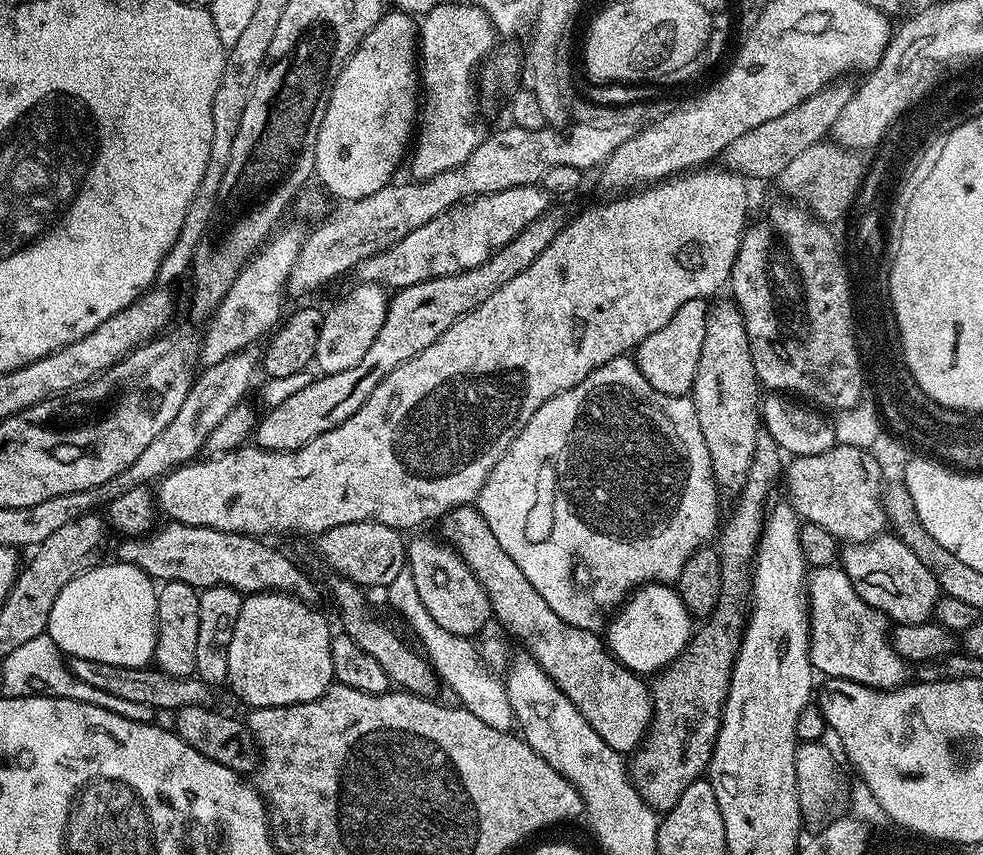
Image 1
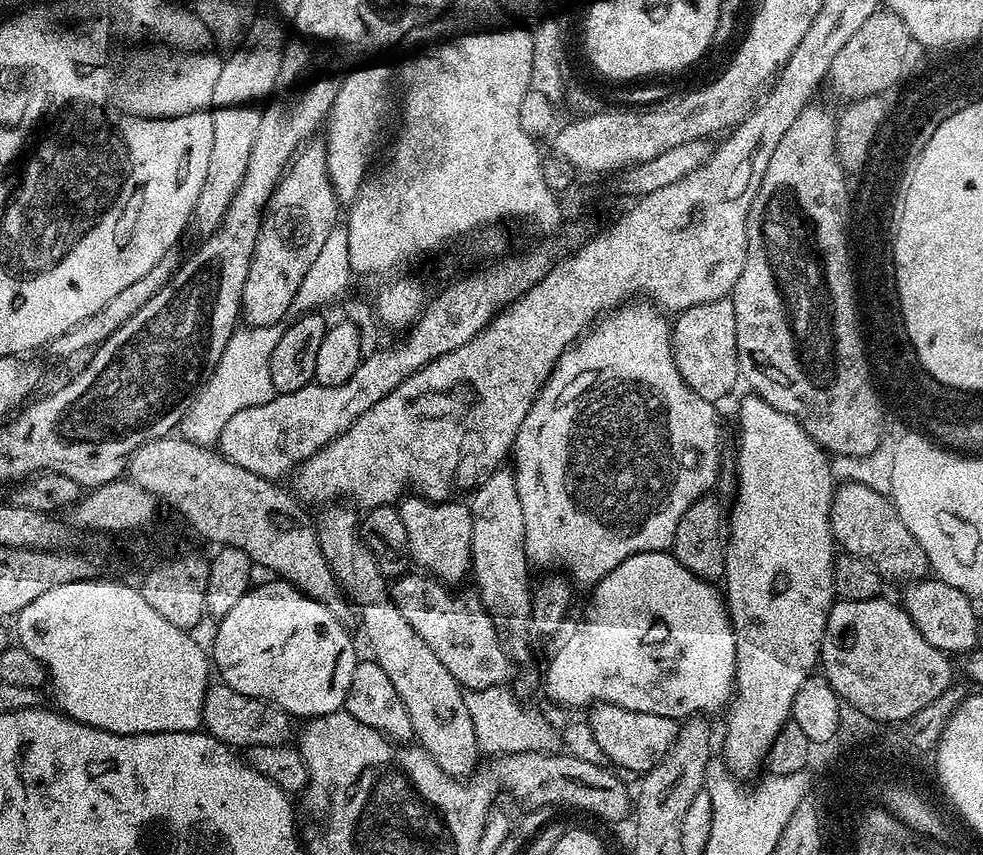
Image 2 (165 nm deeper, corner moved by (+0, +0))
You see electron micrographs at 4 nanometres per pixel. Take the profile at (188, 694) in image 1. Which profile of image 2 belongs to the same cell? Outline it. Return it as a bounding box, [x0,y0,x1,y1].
[203,682,293,750]

